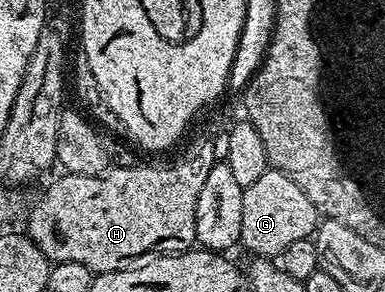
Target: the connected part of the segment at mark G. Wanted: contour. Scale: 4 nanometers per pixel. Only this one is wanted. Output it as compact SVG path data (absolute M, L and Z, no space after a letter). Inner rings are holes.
M266 170L263 178L258 178L247 186L243 194L243 230L240 247L253 252L257 258L277 258L291 242L308 240L314 235L319 223L317 207L295 186L290 176L276 170Z

